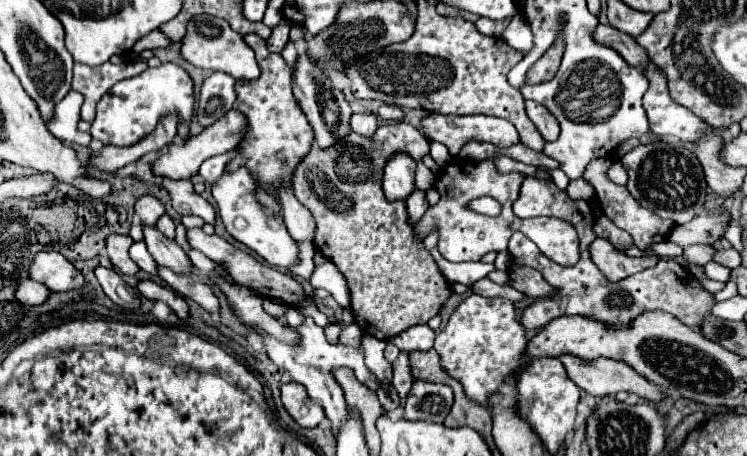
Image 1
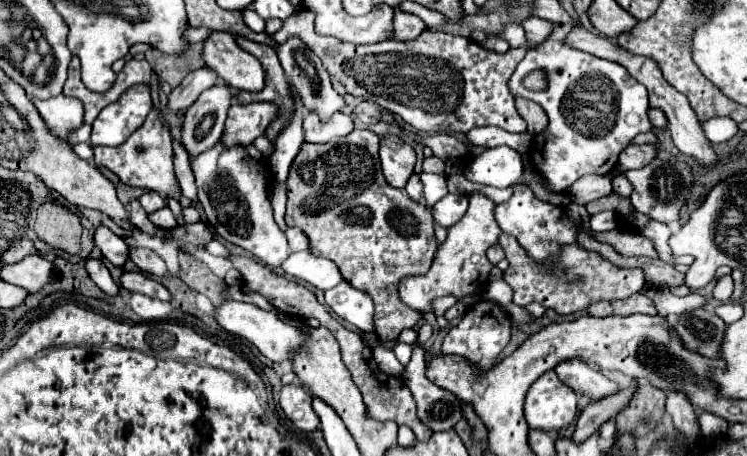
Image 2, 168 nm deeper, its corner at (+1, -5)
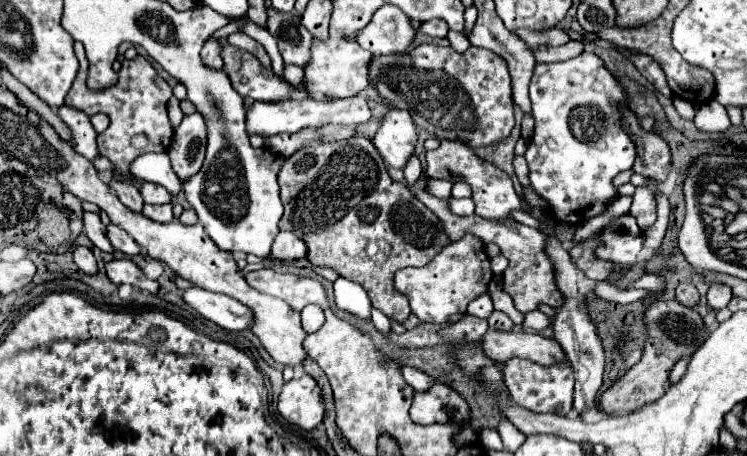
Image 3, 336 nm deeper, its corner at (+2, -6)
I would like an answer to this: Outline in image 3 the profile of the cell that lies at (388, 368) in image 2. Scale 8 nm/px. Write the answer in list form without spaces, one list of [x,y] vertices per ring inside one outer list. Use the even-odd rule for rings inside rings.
[[[338,278],[334,282],[334,296],[336,296],[336,306],[340,310],[346,310],[360,318],[370,318],[372,304],[366,290],[360,284],[346,278]]]

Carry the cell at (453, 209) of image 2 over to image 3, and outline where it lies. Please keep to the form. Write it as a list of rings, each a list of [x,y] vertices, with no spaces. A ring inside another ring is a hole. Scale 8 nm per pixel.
[[[450,198],[450,208],[452,212],[456,212],[458,216],[468,216],[468,214],[474,214],[474,204],[472,204],[472,198]]]

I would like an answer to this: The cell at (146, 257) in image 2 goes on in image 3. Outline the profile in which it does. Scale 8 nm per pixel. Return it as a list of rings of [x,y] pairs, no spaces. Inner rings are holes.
[[[108,224],[108,226],[106,226],[106,236],[108,236],[110,244],[112,244],[116,250],[124,252],[126,256],[134,256],[134,254],[140,252],[140,246],[138,246],[122,228],[118,228],[118,226],[114,226],[114,224]]]

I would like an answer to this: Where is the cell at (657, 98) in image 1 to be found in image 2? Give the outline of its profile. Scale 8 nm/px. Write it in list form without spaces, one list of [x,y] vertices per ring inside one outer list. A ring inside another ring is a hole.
[[[651,107],[651,109],[649,109],[649,121],[651,121],[651,125],[653,125],[655,129],[669,129],[669,127],[667,127],[667,119],[665,119],[665,113],[663,113],[661,109]]]

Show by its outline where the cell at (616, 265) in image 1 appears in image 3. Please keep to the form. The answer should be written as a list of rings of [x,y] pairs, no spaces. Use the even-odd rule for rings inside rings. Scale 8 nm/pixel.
[[[422,174],[420,180],[416,180],[416,184],[408,184],[408,188],[412,190],[412,194],[420,202],[424,202],[442,220],[450,240],[460,240],[466,234],[474,234],[482,242],[498,244],[500,252],[508,258],[510,264],[508,264],[508,268],[502,274],[502,288],[504,288],[504,292],[508,292],[512,296],[516,310],[520,310],[522,314],[528,314],[532,310],[536,310],[538,304],[548,304],[548,306],[554,306],[554,308],[562,306],[564,298],[562,298],[562,294],[558,292],[558,288],[554,284],[554,266],[552,266],[550,258],[544,252],[546,236],[540,230],[524,226],[524,224],[518,224],[514,220],[484,220],[484,218],[480,218],[476,214],[472,214],[472,216],[456,216],[456,214],[450,212],[448,198],[436,198],[436,196],[432,196],[428,192],[426,180],[428,180],[428,176]]]

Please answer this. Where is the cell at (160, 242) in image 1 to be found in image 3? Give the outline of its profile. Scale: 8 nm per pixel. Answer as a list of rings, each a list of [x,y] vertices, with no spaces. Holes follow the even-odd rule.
[[[108,180],[108,186],[122,200],[122,204],[126,204],[130,210],[136,210],[136,212],[142,210],[144,200],[140,196],[140,190],[132,182],[128,182],[128,180]]]

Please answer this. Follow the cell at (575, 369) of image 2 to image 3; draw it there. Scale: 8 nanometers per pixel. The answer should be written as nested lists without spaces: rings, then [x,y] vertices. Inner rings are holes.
[[[488,330],[482,350],[494,362],[504,362],[512,356],[518,356],[550,366],[566,360],[560,344],[556,344],[552,338],[526,330]]]

